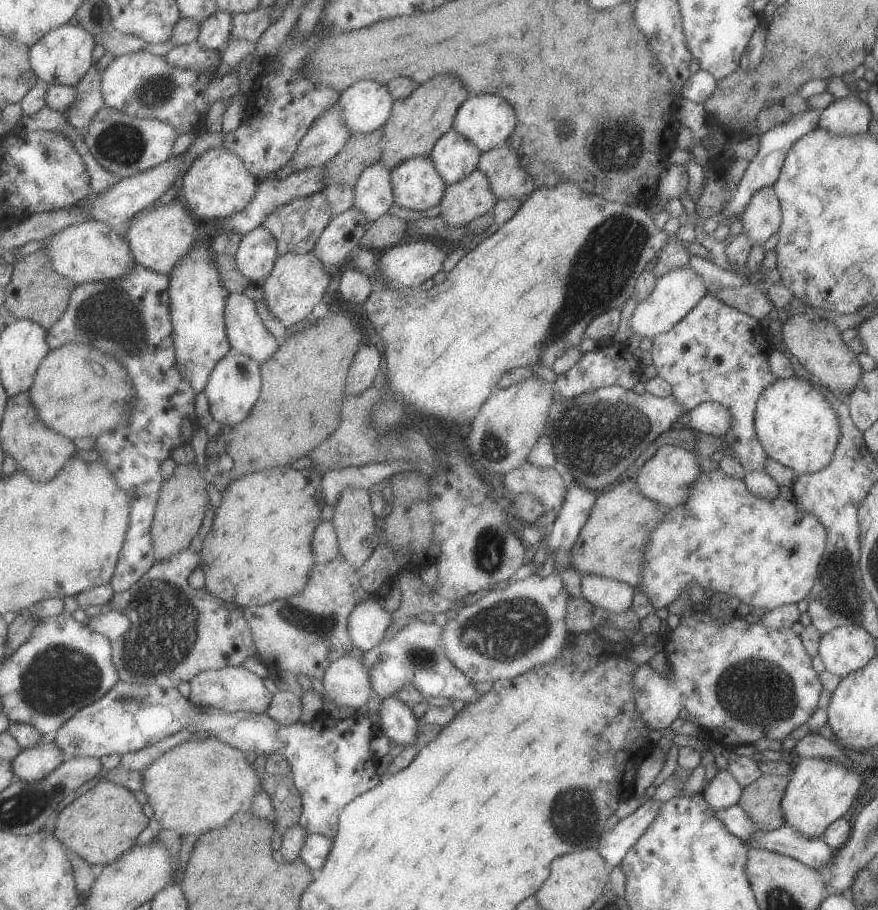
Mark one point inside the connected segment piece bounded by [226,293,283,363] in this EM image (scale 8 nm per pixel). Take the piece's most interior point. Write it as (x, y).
(248, 333)

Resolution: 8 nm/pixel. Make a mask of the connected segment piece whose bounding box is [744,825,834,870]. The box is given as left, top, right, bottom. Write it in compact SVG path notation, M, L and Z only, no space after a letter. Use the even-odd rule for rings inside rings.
M788 825L772 831L756 830L754 836L744 844L746 848L766 849L792 857L816 870L824 864L830 864L834 858L834 849L823 838L806 838Z

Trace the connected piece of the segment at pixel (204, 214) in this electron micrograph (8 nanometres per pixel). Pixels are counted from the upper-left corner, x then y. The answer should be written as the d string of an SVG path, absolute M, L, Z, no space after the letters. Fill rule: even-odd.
M223 147L209 150L192 165L183 178L182 189L188 207L203 223L206 220L232 218L248 210L256 200L261 184L238 154Z

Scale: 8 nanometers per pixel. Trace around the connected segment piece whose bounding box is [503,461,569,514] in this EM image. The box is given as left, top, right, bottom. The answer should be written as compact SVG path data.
M530 461L507 473L503 482L514 496L528 492L540 498L549 513L561 511L569 493L564 476L556 468L536 466Z

